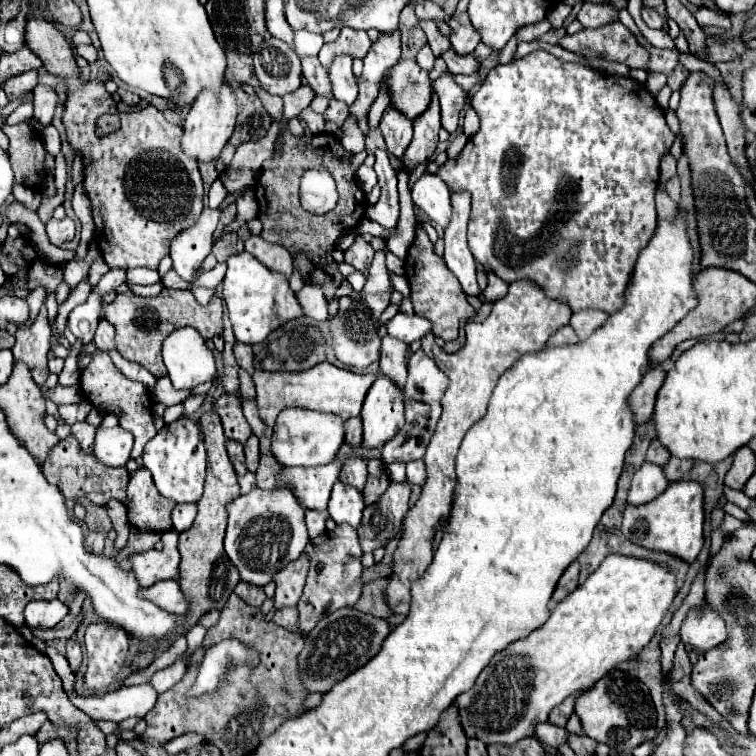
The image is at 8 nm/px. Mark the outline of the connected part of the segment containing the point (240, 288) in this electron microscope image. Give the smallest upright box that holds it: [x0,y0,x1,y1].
[222,251,302,343]

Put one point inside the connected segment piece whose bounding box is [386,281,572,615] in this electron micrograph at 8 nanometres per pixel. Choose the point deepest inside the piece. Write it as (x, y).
(521, 322)

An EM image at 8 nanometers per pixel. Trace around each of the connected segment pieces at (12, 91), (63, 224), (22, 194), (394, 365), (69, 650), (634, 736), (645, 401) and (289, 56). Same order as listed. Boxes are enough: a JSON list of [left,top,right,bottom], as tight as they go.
[[4,71,38,99],[46,217,74,247],[13,182,42,212],[380,337,408,387],[66,639,82,675],[574,671,656,751],[628,367,664,425],[254,37,302,95]]

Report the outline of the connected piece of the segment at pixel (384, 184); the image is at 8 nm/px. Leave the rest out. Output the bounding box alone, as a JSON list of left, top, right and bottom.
[366,151,398,231]

